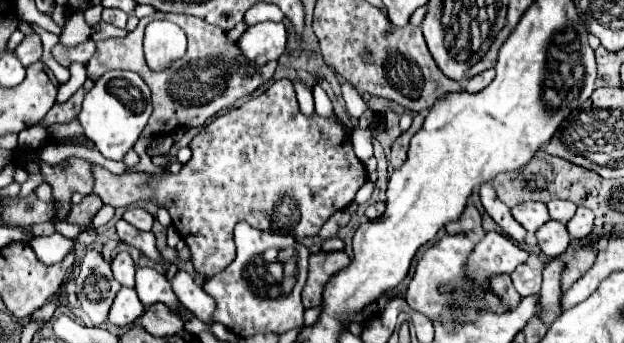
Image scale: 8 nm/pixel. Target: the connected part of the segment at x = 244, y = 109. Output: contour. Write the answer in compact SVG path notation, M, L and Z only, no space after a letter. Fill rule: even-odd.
M279 79L267 87L257 97L247 103L215 117L207 127L203 127L189 143L191 159L181 167L177 175L173 173L125 173L113 175L107 169L95 165L95 189L93 193L101 197L105 205L129 207L139 201L155 201L165 207L171 215L172 225L185 239L191 249L191 259L195 269L209 277L227 267L235 259L233 227L237 221L247 221L255 229L271 231L271 215L275 215L275 231L291 231L293 237L317 235L321 225L341 209L347 209L355 193L367 181L365 165L357 159L351 143L351 135L343 129L339 117L321 117L317 113L303 115L299 111L293 83L289 79Z

